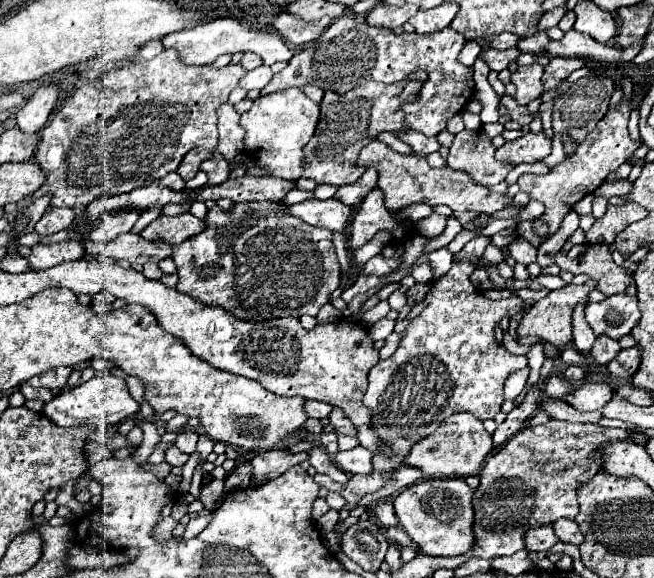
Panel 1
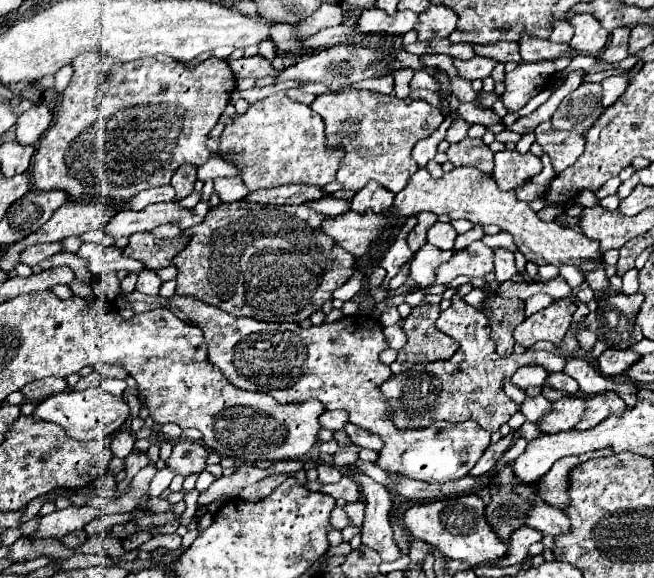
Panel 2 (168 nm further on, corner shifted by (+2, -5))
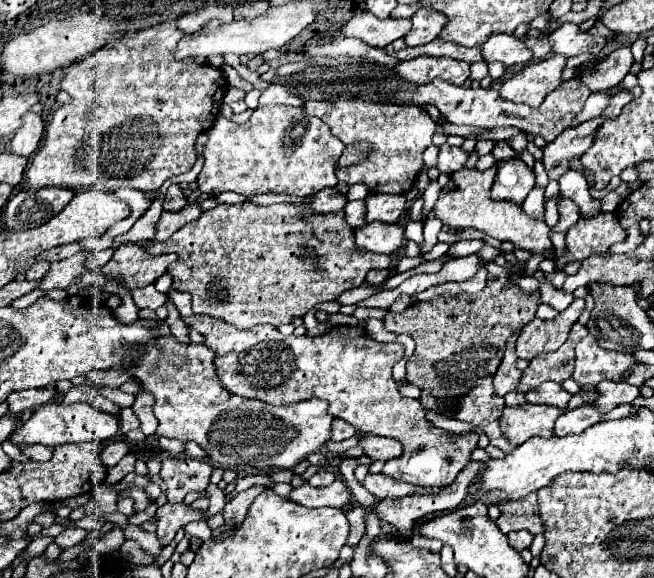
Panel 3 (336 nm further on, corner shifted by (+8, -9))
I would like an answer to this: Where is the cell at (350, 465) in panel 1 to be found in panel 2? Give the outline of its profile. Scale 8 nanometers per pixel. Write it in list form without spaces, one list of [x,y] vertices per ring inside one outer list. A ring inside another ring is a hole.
[[[354,464],[346,466],[346,472],[360,484],[366,498],[366,518],[362,524],[362,544],[374,548],[384,562],[392,562],[400,556],[394,532],[390,526],[390,494],[384,486],[374,482]]]

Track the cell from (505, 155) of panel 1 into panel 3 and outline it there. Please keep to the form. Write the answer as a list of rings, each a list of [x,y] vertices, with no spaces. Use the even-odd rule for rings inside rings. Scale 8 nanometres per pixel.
[[[502,160],[492,184],[492,200],[508,200],[518,206],[534,188],[534,172],[522,160]]]

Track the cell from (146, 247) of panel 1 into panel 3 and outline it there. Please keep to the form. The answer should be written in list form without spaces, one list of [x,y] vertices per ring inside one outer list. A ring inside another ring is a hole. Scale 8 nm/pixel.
[[[82,250],[82,254],[74,254],[74,258],[66,258],[60,262],[50,264],[50,272],[38,284],[38,290],[52,290],[52,288],[68,288],[72,280],[86,270],[84,262],[90,252]]]

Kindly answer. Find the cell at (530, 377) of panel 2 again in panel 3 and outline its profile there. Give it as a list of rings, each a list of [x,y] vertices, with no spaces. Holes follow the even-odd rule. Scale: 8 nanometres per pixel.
[[[576,322],[570,330],[568,340],[562,344],[562,348],[534,358],[534,362],[530,362],[530,366],[524,370],[520,382],[528,384],[530,388],[536,388],[546,380],[562,384],[574,372],[574,348],[578,340],[582,340],[586,334],[588,334],[588,328]]]

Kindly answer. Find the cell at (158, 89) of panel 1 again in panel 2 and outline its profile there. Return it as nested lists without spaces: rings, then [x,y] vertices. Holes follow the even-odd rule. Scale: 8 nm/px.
[[[84,54],[76,58],[72,66],[74,76],[62,94],[58,120],[36,146],[32,178],[38,192],[64,190],[68,200],[74,202],[82,200],[82,196],[84,202],[98,198],[102,202],[120,202],[130,200],[142,190],[170,184],[172,174],[182,164],[200,166],[208,162],[212,156],[206,148],[208,136],[236,88],[236,76],[226,60],[212,56],[196,68],[186,68],[164,54],[134,62],[116,62],[112,58],[88,60],[88,54]]]

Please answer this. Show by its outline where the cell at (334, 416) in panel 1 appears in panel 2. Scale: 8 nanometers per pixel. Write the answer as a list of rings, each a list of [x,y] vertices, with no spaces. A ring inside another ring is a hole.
[[[350,422],[344,424],[344,432],[348,434],[348,438],[352,440],[352,444],[360,446],[360,448],[370,448],[370,450],[380,450],[384,444],[380,442],[380,438],[376,438],[376,434],[370,434]]]

